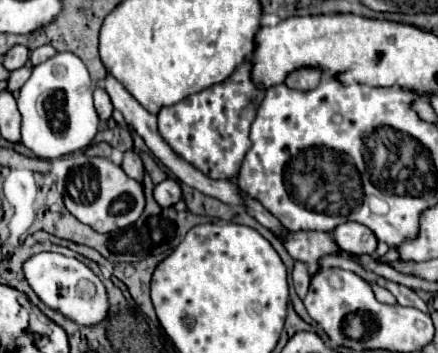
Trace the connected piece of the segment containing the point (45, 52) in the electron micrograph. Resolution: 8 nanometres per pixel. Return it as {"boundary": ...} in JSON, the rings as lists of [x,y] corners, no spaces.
{"boundary":[[[43,45],[43,47],[37,47],[35,51],[31,51],[31,63],[33,65],[39,65],[39,63],[43,63],[45,59],[49,59],[49,57],[53,57],[57,51],[51,47],[51,45]]]}

